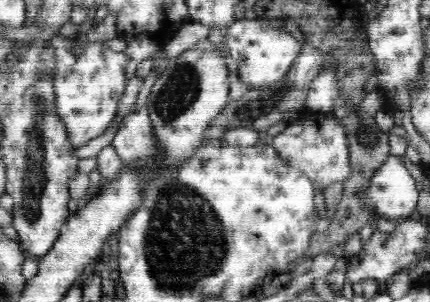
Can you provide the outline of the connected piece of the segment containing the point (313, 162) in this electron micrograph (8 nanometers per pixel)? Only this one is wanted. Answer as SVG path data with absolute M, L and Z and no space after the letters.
M319 114L315 120L297 119L272 139L280 159L306 173L312 184L320 186L322 191L333 182L343 184L348 180L351 167L346 131L339 119L331 114Z

